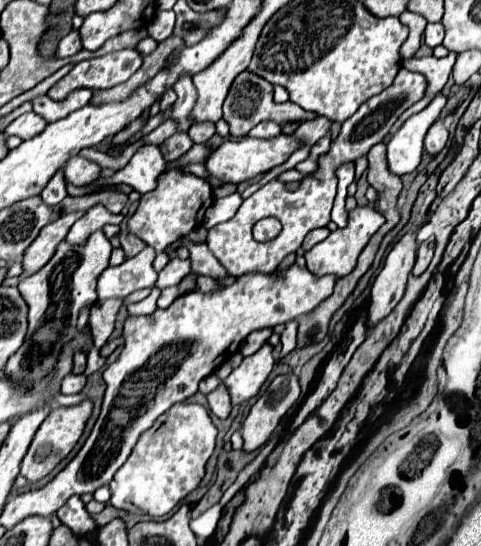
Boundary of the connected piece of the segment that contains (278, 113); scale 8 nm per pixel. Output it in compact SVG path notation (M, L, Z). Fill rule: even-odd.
M243 71L233 81L231 91L229 91L227 99L225 99L223 119L229 125L229 135L231 137L245 137L261 121L269 121L271 119L271 121L283 125L283 123L289 123L289 121L309 121L309 119L315 119L315 113L307 113L299 105L293 105L291 101L287 101L283 105L275 103L273 101L273 87L265 79L249 73L249 71Z

